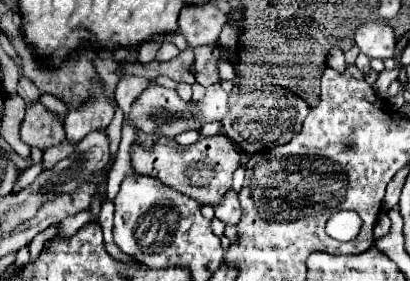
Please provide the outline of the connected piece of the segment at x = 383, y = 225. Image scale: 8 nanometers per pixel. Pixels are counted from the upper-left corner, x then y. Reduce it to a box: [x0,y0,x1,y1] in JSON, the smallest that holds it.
[374,212,390,240]

